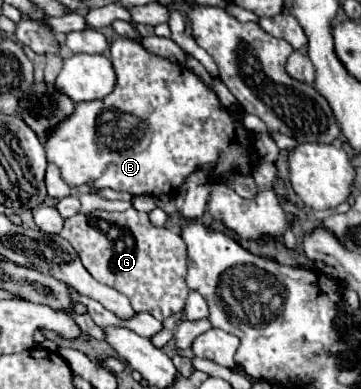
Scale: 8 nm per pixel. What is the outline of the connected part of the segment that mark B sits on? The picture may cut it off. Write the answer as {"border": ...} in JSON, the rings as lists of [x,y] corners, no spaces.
{"border":[[[120,37],[110,47],[110,61],[116,69],[116,87],[100,101],[82,101],[74,105],[74,115],[68,115],[50,135],[46,135],[46,157],[60,169],[62,179],[70,187],[90,183],[94,187],[122,189],[130,195],[176,195],[182,181],[198,167],[210,169],[214,179],[230,171],[250,173],[256,161],[250,133],[240,123],[240,111],[228,111],[188,67],[166,61],[148,53],[140,43]]]}

